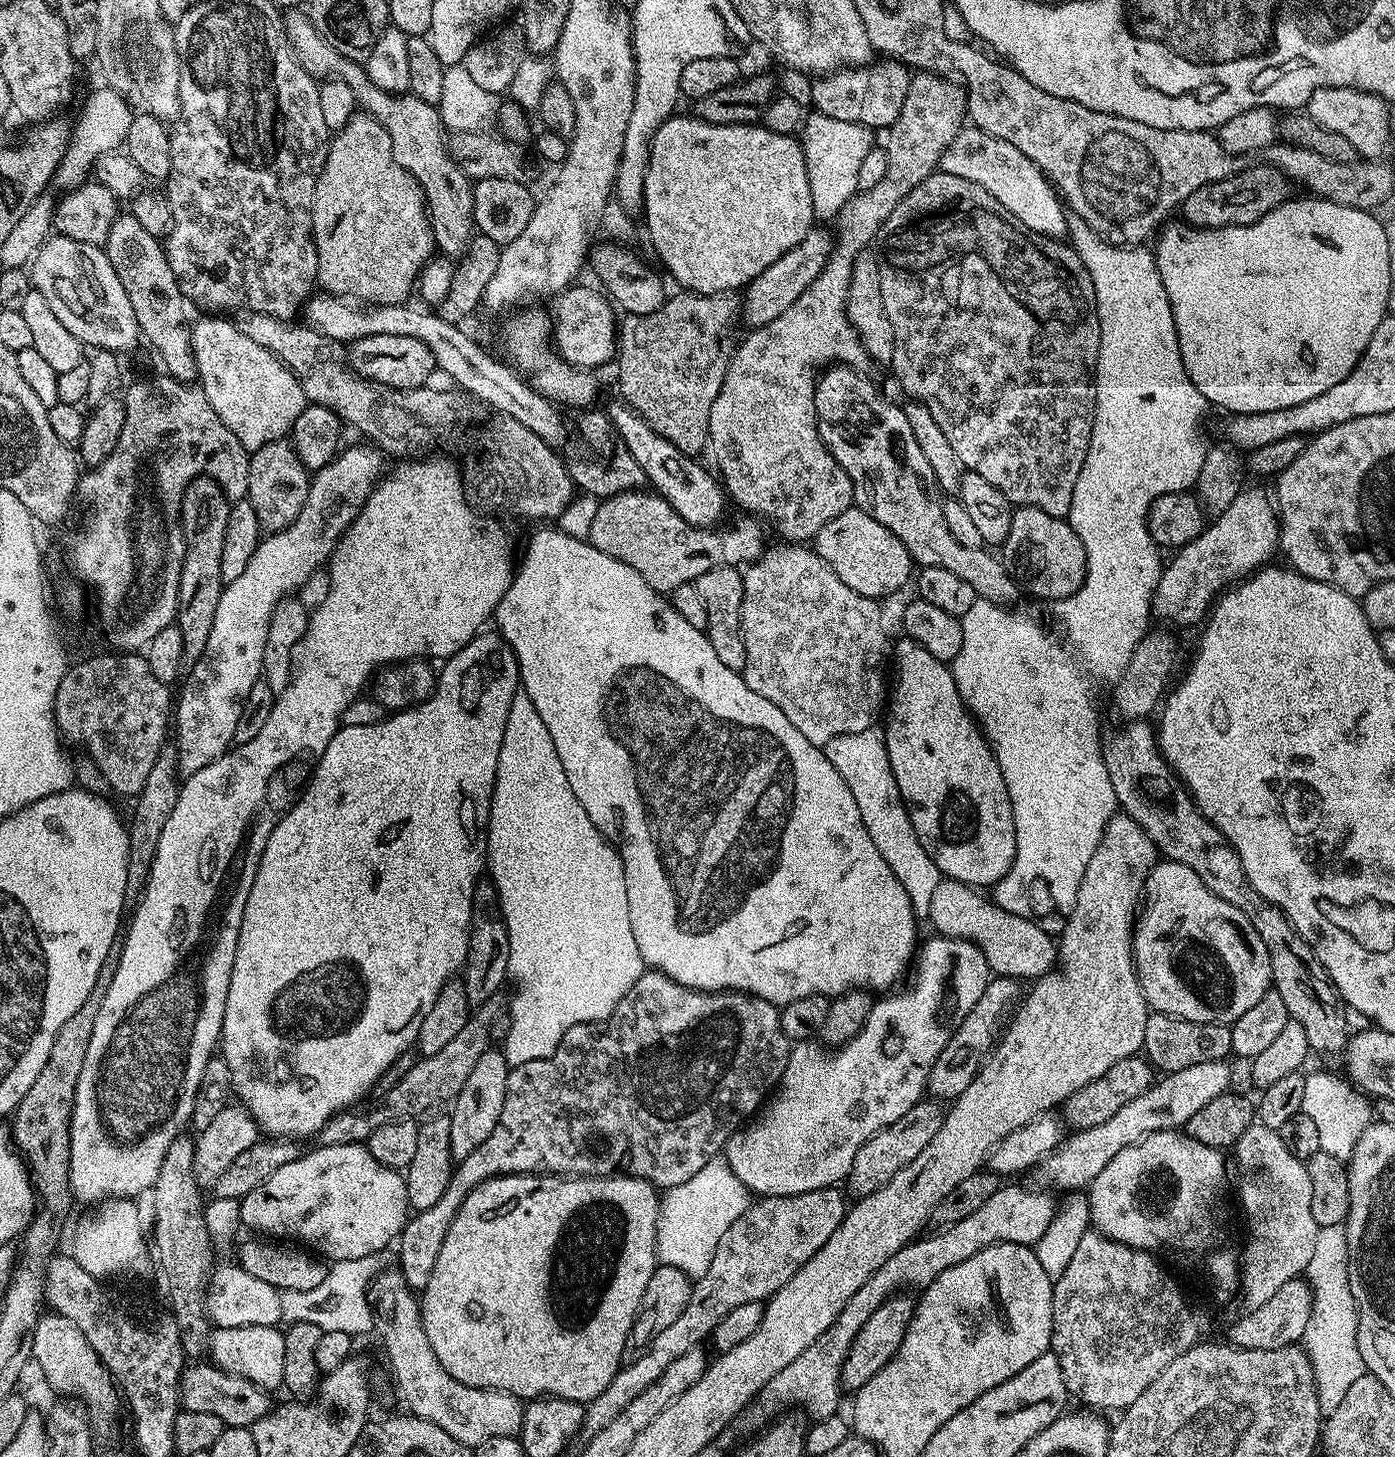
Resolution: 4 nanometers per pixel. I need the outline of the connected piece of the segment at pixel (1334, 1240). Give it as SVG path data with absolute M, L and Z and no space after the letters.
M1344 1224L1316 1229L1314 1255L1306 1273L1312 1289L1312 1313L1304 1331L1302 1347L1312 1363L1320 1411L1327 1414L1338 1410L1346 1390L1366 1375L1362 1354L1358 1350L1358 1314L1348 1273L1348 1239Z

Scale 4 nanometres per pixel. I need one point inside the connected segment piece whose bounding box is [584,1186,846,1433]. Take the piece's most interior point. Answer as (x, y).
(771, 1240)

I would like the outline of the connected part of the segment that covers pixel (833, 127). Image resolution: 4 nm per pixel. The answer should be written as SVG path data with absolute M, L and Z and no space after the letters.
M812 114L802 124L802 147L806 174L810 178L810 202L812 214L817 221L835 221L837 214L850 202L850 198L858 191L858 170L866 154L874 147L873 129L854 122L838 122L838 118L830 118Z

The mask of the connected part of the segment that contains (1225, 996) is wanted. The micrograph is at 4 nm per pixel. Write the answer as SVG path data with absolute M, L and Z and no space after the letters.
M1167 858L1157 862L1144 883L1138 916L1132 934L1132 959L1136 962L1142 994L1152 1012L1177 1016L1190 1022L1231 1026L1272 988L1270 954L1266 950L1266 942L1258 938L1258 930L1254 930L1250 918L1246 918L1238 906L1230 906L1230 902L1218 898L1218 894L1209 890L1202 878L1190 870L1190 866L1182 866Z

